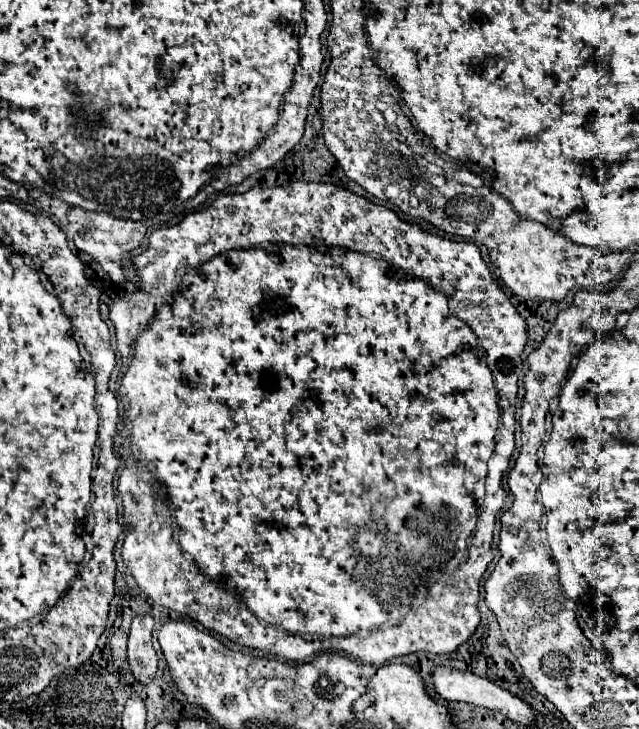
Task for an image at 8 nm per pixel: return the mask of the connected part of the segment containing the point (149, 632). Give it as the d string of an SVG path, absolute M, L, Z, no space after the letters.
M141 612L133 618L129 632L129 666L137 682L147 684L157 672L157 652L153 648L153 626L151 614Z

